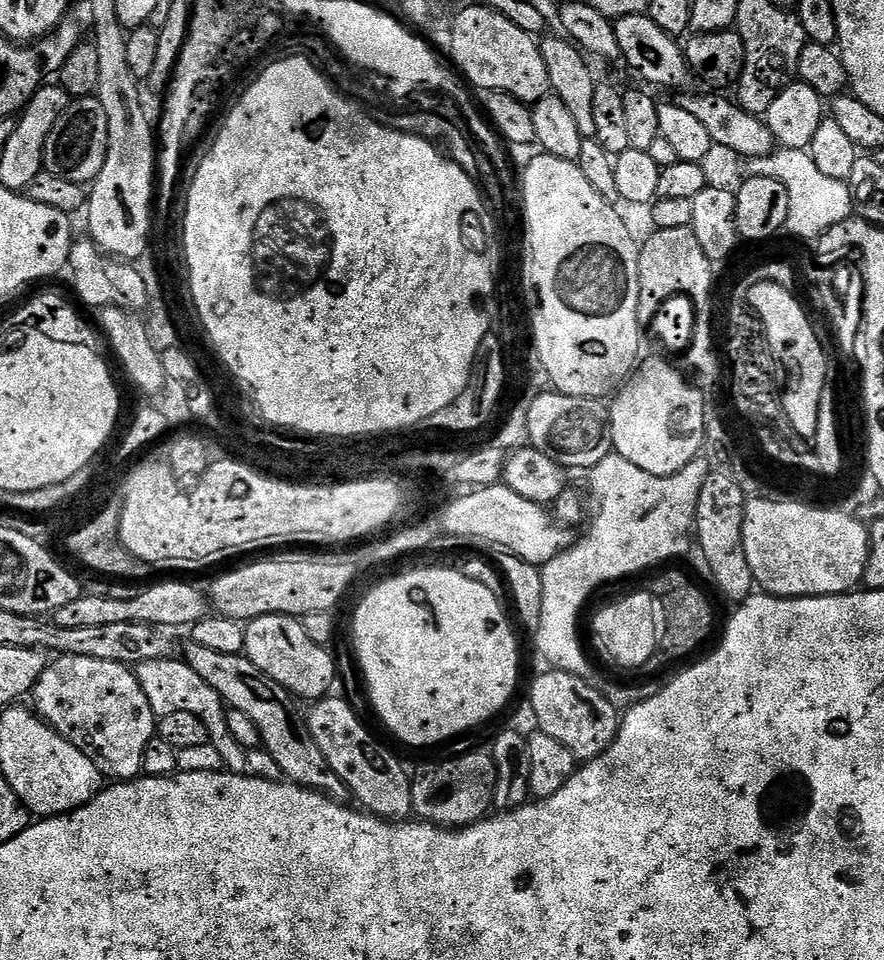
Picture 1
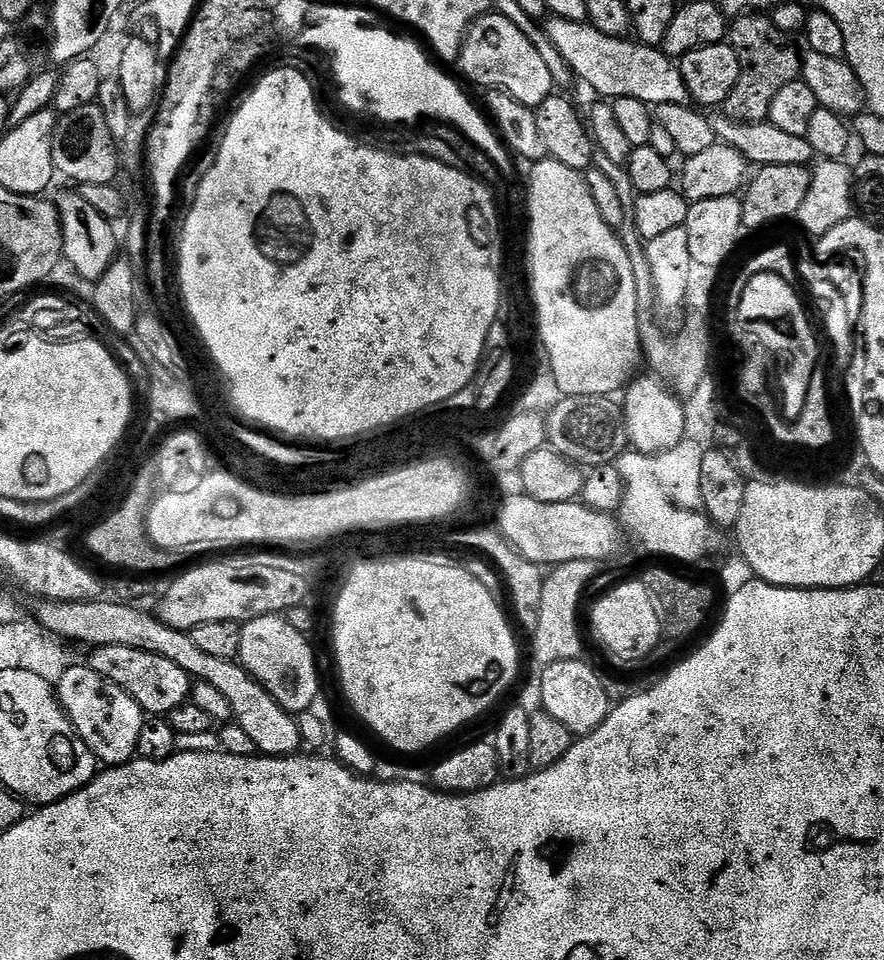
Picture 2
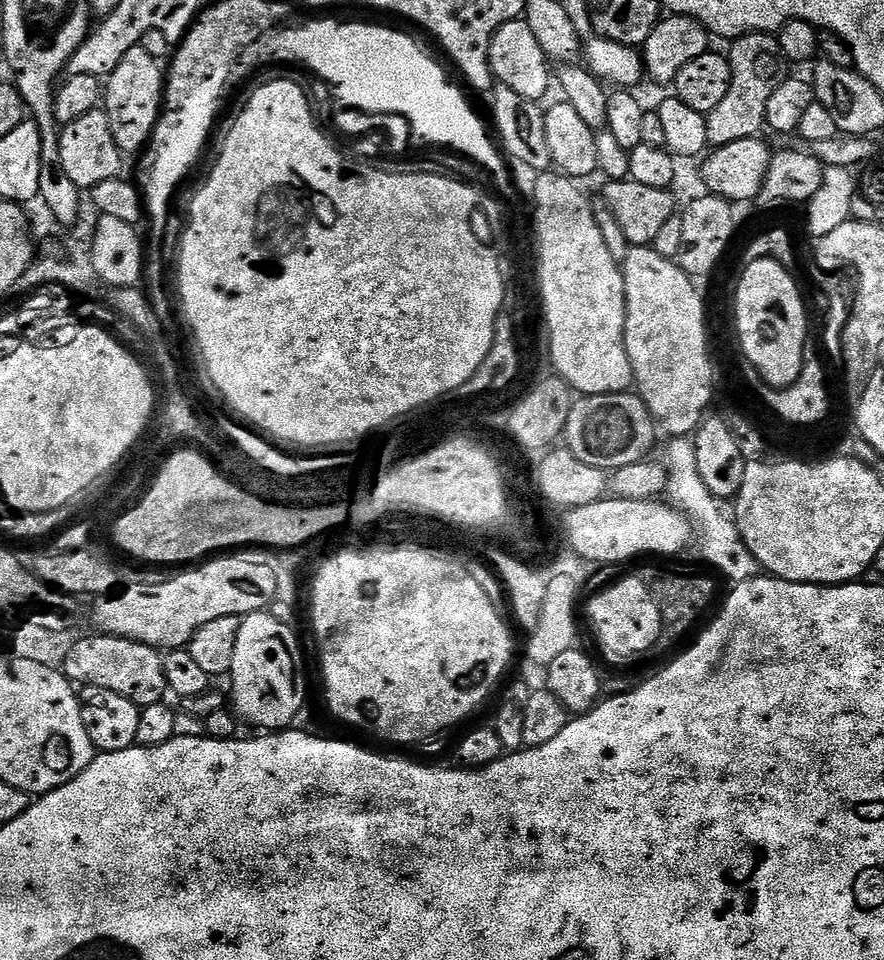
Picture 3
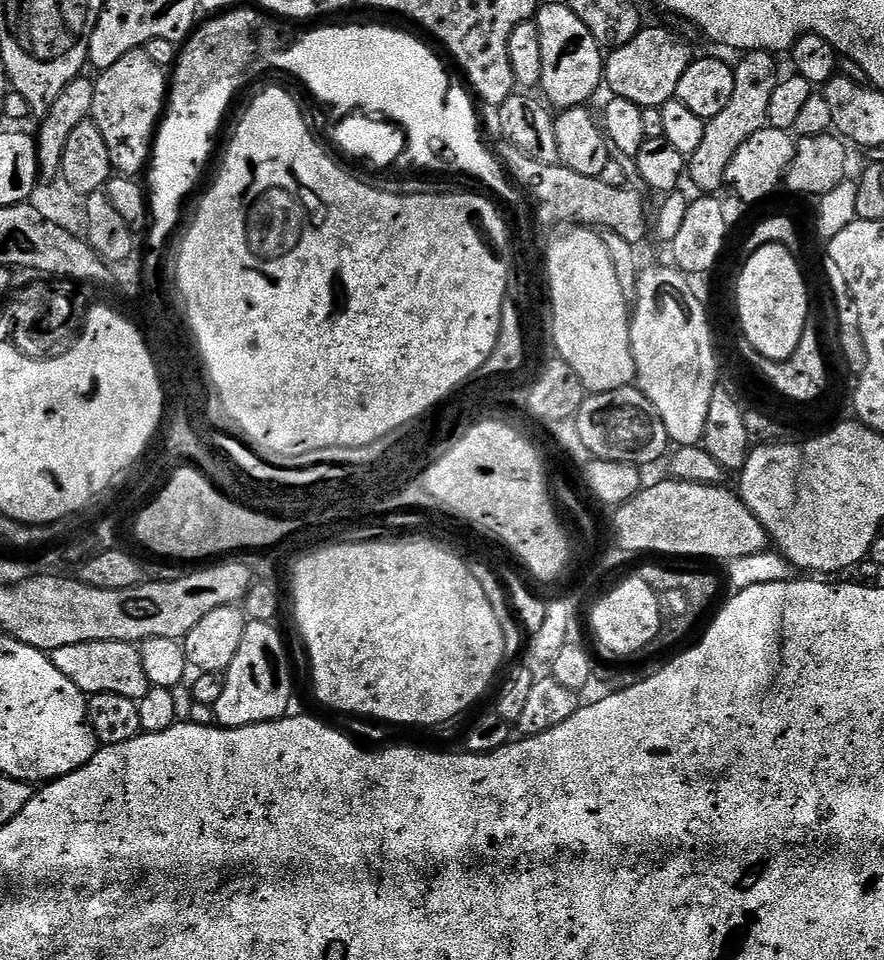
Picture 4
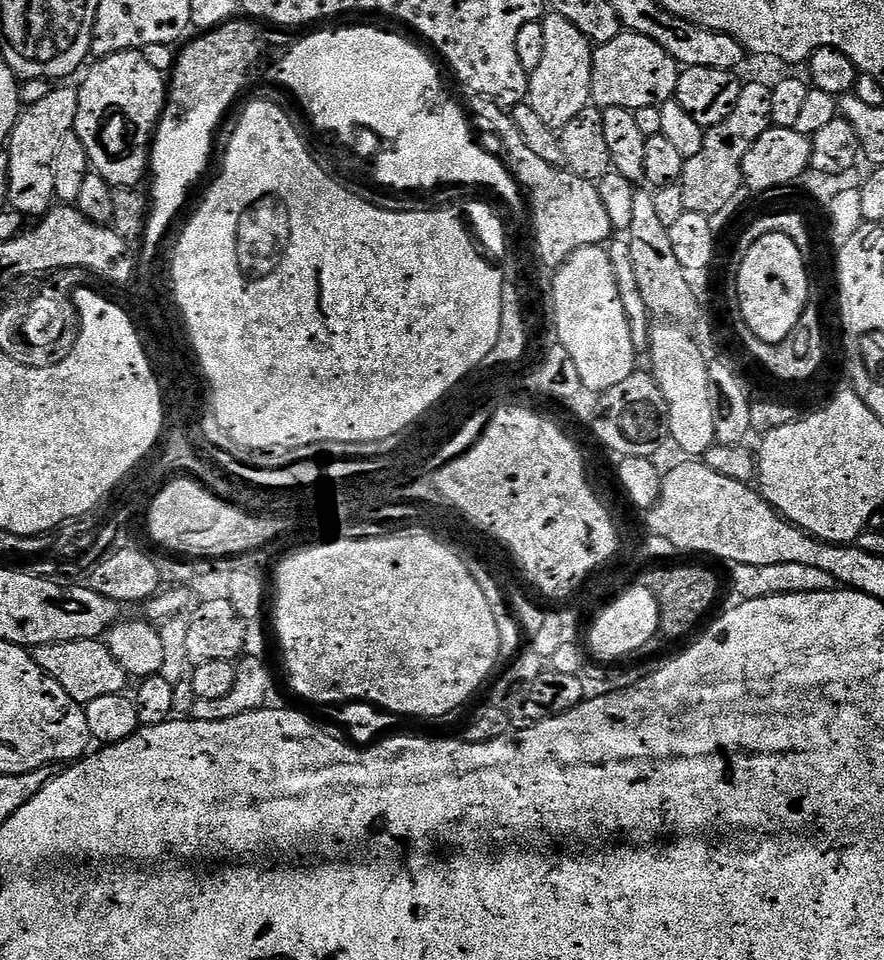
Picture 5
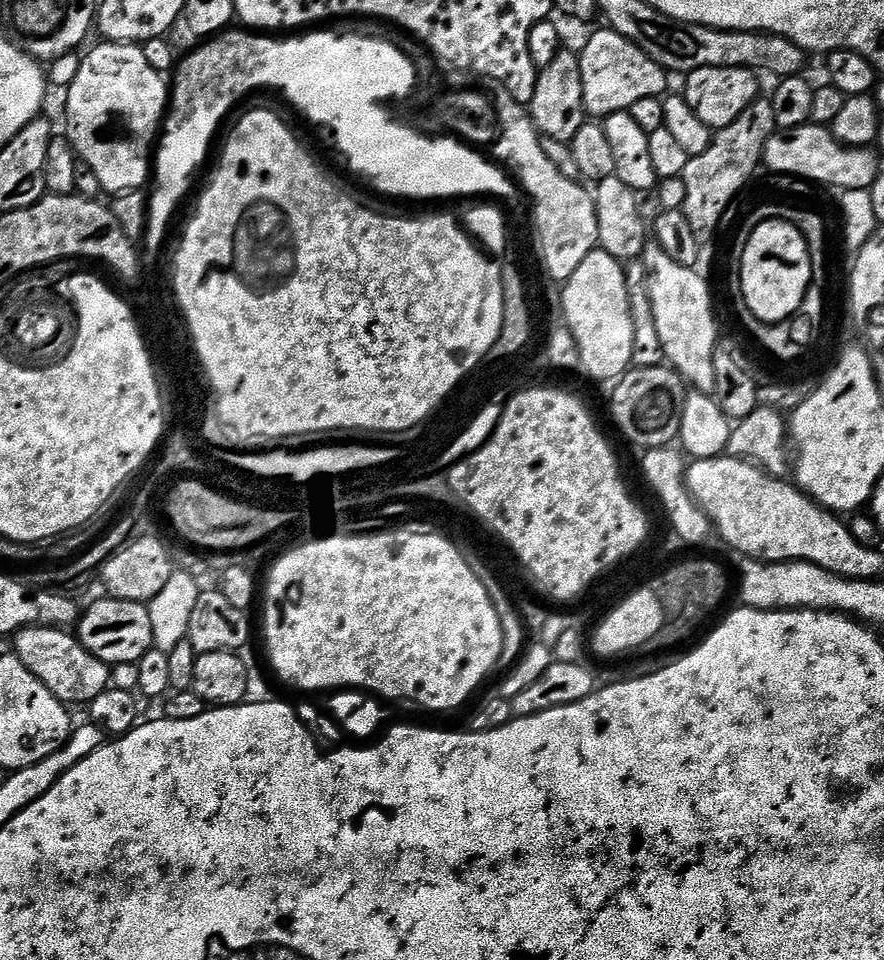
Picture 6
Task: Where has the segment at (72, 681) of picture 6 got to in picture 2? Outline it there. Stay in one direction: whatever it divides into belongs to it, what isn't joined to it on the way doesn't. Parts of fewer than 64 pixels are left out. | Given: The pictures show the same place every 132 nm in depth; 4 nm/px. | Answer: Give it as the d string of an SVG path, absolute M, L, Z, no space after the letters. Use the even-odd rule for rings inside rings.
M102 646L91 649L90 655L92 657L87 657L86 663L89 668L94 670L94 674L102 674L102 678L114 682L114 686L122 686L122 690L131 694L140 703L140 709L149 717L163 717L170 710L174 710L174 706L189 703L194 683L192 677L186 674L186 670L174 666L174 662L170 662L166 658L158 658L158 654L146 654L142 650L134 650L130 646Z

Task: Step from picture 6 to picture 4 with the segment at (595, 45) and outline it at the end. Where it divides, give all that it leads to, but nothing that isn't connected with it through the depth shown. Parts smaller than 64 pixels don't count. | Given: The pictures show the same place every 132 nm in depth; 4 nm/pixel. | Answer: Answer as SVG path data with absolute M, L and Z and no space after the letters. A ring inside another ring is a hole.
M641 27L640 33L626 46L613 48L604 62L604 84L612 96L621 96L640 108L660 109L673 99L678 90L678 81L692 65L694 53L672 32L664 28Z

